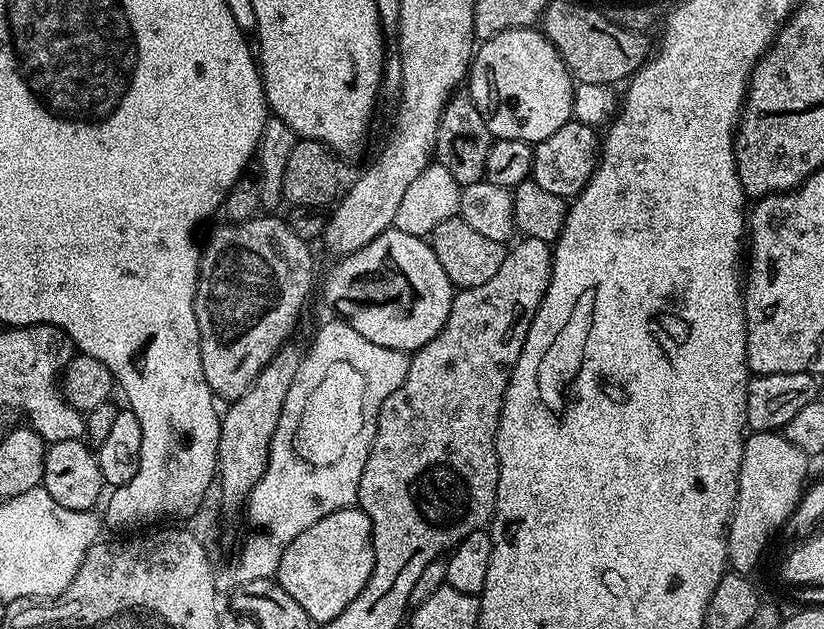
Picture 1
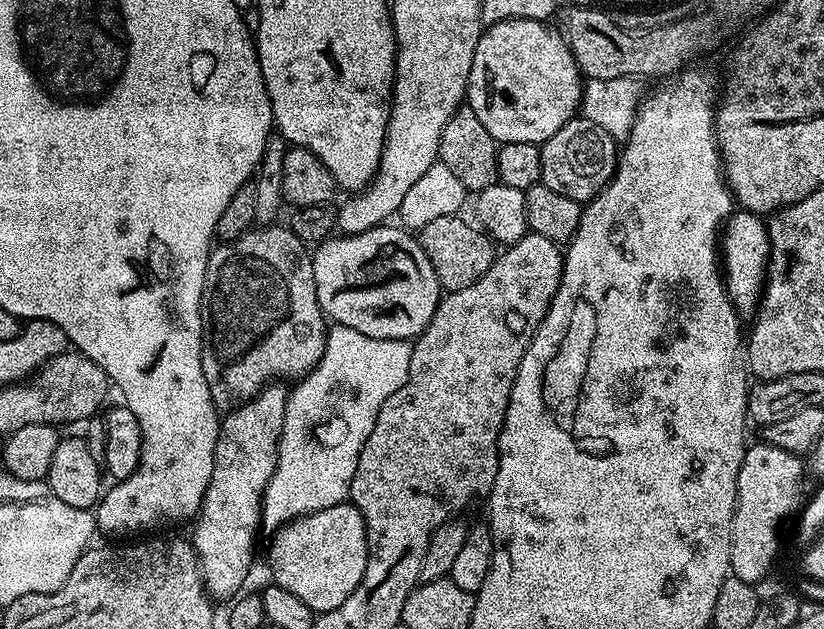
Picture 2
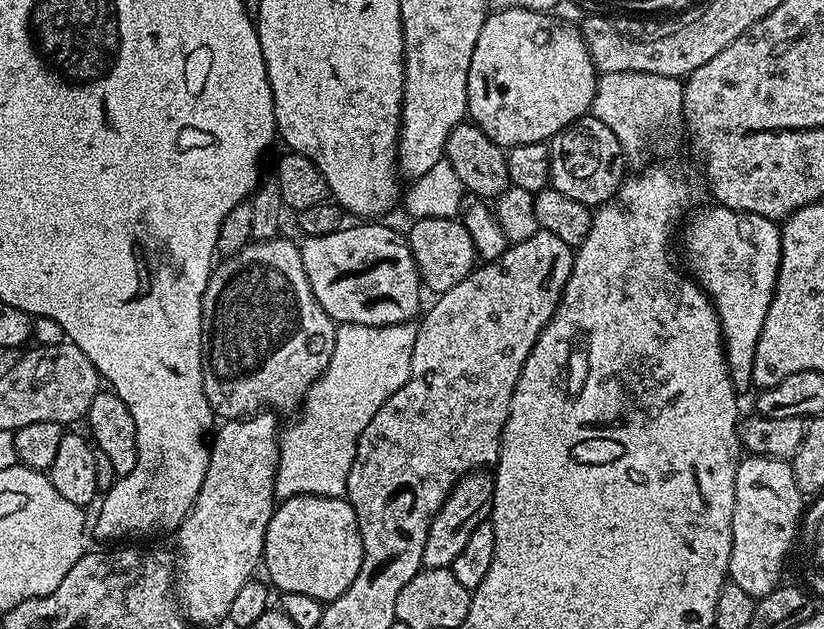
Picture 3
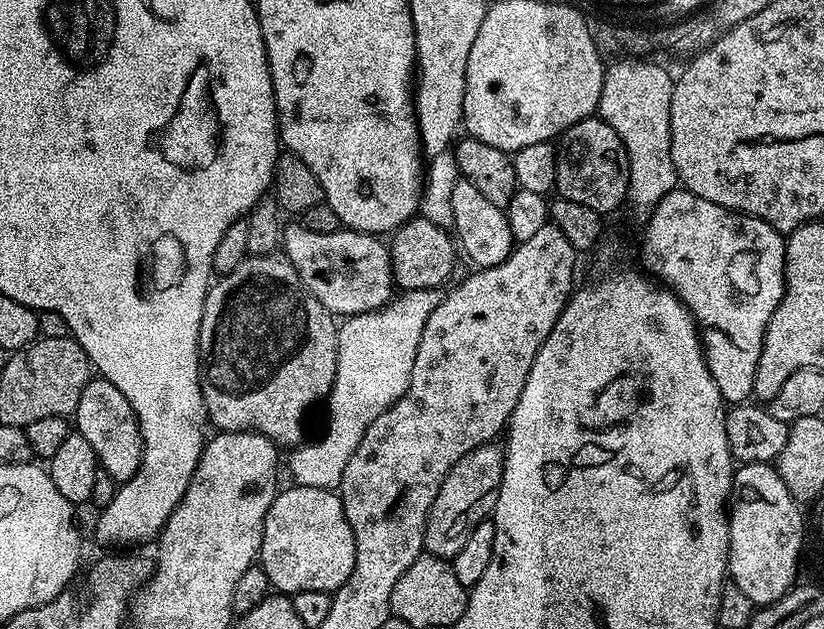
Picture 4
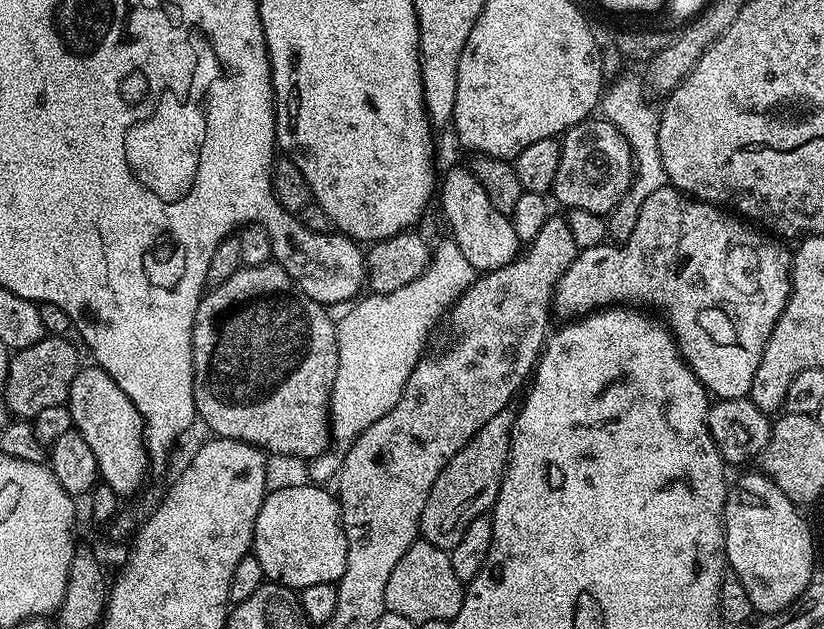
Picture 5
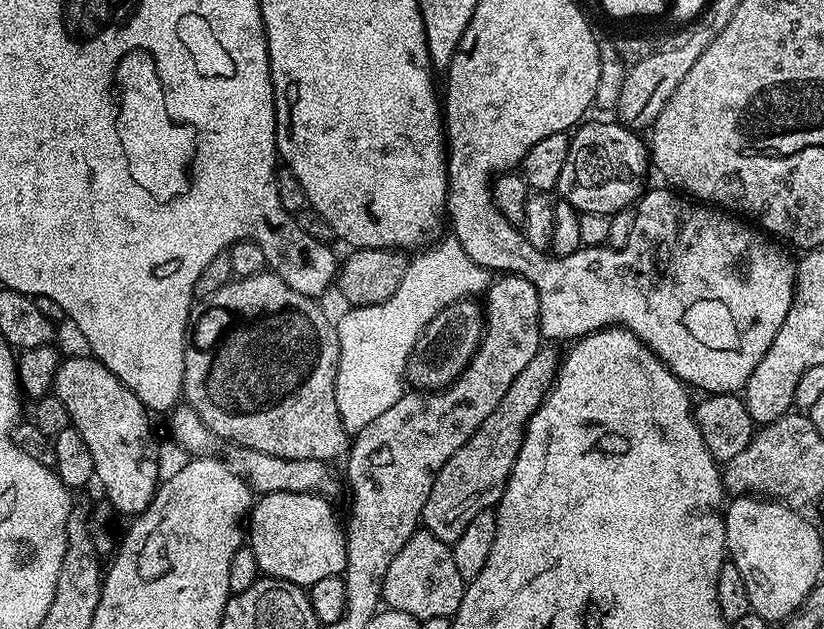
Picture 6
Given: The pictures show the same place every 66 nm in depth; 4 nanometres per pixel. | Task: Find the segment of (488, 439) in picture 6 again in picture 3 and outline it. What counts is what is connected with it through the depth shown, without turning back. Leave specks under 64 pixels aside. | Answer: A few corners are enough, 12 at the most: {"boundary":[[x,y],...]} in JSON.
{"boundary":[[495,479],[457,480],[430,522],[423,567],[451,568],[491,517]]}

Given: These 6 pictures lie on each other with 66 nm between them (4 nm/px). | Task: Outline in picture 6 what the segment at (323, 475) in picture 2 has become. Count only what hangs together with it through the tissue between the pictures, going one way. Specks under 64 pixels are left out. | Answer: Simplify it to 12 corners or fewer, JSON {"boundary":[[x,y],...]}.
{"boundary":[[449,242],[411,257],[386,302],[349,307],[336,401],[350,434],[405,395],[424,327],[485,291]]}

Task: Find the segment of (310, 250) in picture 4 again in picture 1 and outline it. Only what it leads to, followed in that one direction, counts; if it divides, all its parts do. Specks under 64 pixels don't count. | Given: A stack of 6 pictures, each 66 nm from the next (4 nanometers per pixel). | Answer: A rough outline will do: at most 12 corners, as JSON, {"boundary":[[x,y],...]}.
{"boundary":[[391,227],[337,259],[324,296],[374,346],[411,354],[454,286]]}

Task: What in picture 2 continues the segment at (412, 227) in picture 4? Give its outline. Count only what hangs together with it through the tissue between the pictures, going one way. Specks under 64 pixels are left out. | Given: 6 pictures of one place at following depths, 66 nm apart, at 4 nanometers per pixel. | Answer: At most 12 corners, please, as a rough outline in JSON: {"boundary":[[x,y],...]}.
{"boundary":[[463,215],[435,218],[418,239],[445,293],[466,290],[497,245]]}

